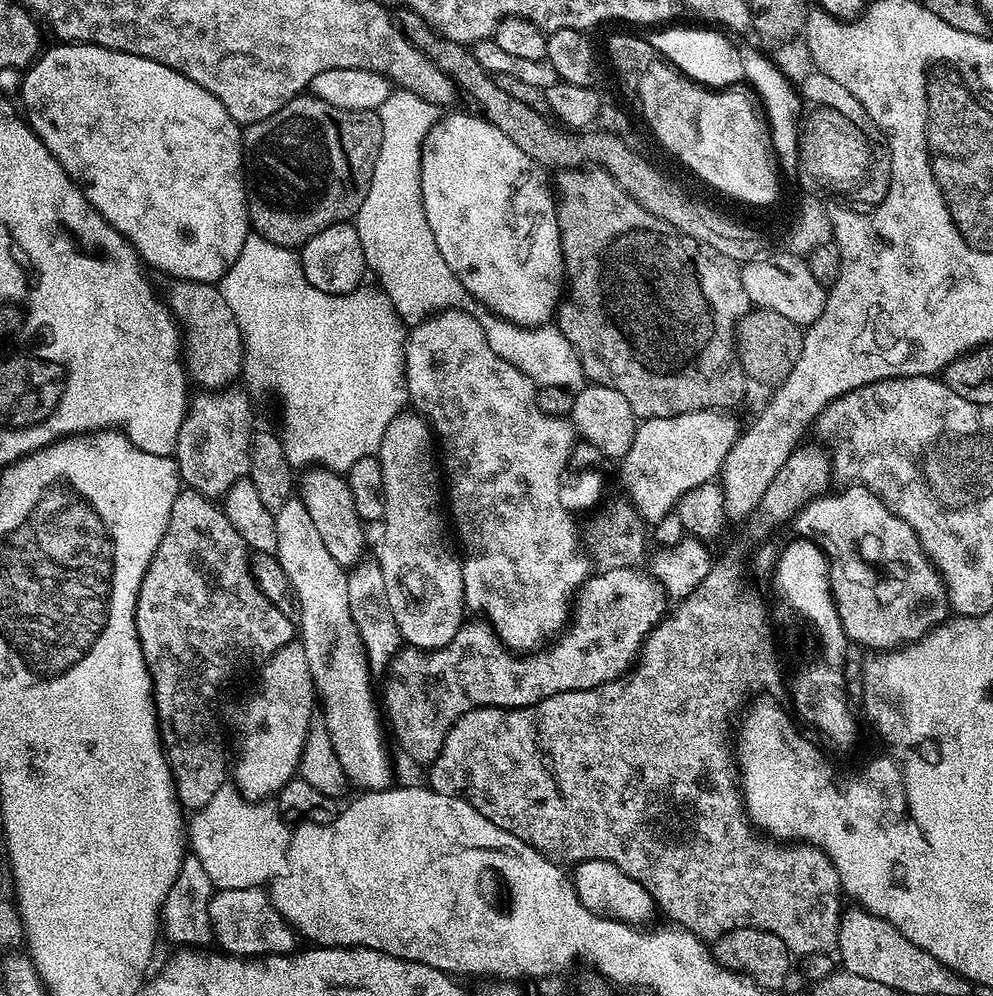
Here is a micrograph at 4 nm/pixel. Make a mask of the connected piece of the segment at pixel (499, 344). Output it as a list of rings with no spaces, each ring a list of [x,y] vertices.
[[[394,90],[388,95],[386,102],[382,102],[378,115],[382,122],[382,146],[378,150],[378,162],[374,162],[374,174],[370,178],[370,190],[366,194],[366,202],[362,202],[362,206],[356,211],[354,225],[358,238],[362,242],[367,267],[371,275],[374,274],[380,279],[379,287],[390,298],[401,320],[405,325],[415,326],[421,320],[431,316],[433,312],[445,312],[447,308],[460,308],[463,312],[471,314],[482,326],[482,332],[486,334],[486,342],[489,343],[490,350],[493,350],[494,354],[503,361],[521,370],[537,387],[548,385],[569,390],[577,389],[586,378],[581,360],[573,344],[561,334],[559,328],[554,324],[534,328],[522,327],[520,324],[502,319],[484,304],[478,303],[466,290],[466,286],[458,282],[454,270],[446,266],[446,258],[442,258],[442,250],[438,250],[438,242],[434,242],[434,230],[430,230],[430,222],[426,222],[426,210],[422,202],[420,150],[424,145],[424,135],[440,121],[441,105],[430,102],[414,92]]]

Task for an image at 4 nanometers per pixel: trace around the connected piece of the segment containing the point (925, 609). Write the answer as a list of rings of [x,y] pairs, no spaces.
[[[860,484],[844,486],[839,490],[841,492],[837,496],[825,494],[811,500],[796,513],[795,535],[812,540],[827,556],[838,618],[853,645],[872,648],[868,650],[895,650],[914,644],[949,619],[950,605],[944,579],[924,552],[918,534],[914,534],[910,525],[886,507],[880,496]]]

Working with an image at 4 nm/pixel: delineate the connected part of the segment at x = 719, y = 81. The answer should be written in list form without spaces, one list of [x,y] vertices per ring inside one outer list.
[[[664,26],[651,31],[654,33],[649,33],[646,39],[657,55],[697,84],[703,84],[704,87],[714,90],[722,90],[733,87],[737,85],[734,83],[740,80],[742,82],[745,79],[747,75],[746,58],[728,40],[730,38],[725,33],[702,26],[696,26],[700,28],[668,27],[672,26]]]

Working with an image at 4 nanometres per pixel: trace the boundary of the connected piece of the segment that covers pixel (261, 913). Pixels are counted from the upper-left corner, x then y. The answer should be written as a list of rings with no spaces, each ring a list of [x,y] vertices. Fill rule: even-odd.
[[[264,888],[215,891],[210,910],[215,943],[227,955],[259,958],[264,955],[289,955],[298,941],[295,929],[286,923]],[[296,944],[296,945],[295,945]]]

